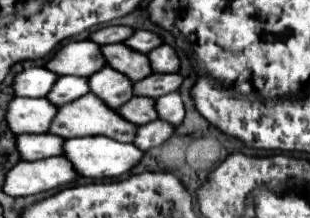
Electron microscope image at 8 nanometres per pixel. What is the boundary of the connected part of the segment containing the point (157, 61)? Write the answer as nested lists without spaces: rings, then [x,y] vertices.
[[[160,45],[160,47],[152,49],[146,57],[148,57],[150,67],[152,67],[154,73],[170,73],[170,71],[176,73],[178,67],[180,67],[176,51],[168,45]]]

